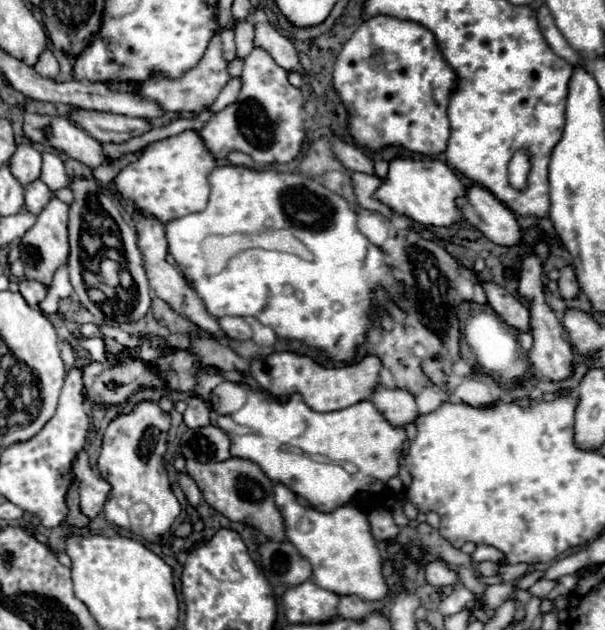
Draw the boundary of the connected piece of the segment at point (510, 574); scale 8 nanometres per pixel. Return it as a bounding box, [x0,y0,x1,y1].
[499,564,529,582]

